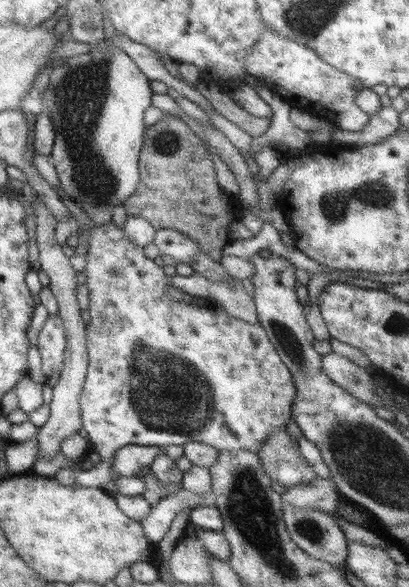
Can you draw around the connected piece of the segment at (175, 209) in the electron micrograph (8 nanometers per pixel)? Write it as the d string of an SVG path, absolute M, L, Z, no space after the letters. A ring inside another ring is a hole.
M176 115L163 117L157 124L146 128L138 164L140 182L137 191L123 203L128 216L142 217L155 228L171 228L189 235L199 241L201 250L215 262L221 262L225 244L229 242L229 225L241 221L243 205L237 196L228 196L217 181L214 163L203 140Z

